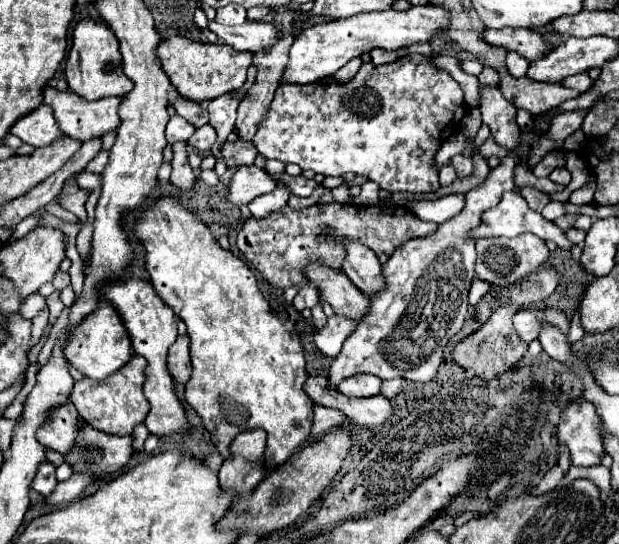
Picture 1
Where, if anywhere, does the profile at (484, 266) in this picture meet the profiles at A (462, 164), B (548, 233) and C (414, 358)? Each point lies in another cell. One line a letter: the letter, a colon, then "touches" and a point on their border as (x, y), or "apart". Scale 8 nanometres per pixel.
A: apart
B: touches (513, 236)
C: touches (475, 259)

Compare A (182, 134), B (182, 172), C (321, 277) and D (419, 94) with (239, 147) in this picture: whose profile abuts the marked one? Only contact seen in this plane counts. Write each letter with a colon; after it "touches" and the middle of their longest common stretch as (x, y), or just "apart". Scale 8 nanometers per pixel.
A: apart
B: apart
C: apart
D: touches (255, 147)

